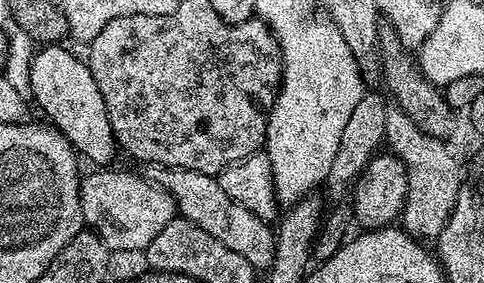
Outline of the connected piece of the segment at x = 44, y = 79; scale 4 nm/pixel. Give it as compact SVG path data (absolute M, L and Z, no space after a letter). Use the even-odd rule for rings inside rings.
M63 44L46 45L35 50L30 67L31 100L45 113L47 120L72 146L85 162L108 167L118 154L116 136L106 115L106 103L94 75L88 70L87 60L75 57Z

